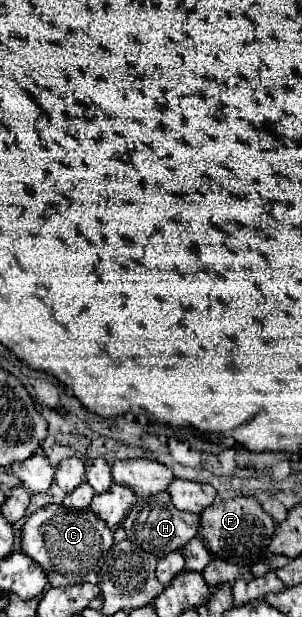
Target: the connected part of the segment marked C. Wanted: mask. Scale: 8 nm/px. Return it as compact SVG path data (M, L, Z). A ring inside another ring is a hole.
M46 505L34 511L22 527L22 551L48 575L52 587L96 583L104 557L112 547L112 531L90 509L72 511L64 505Z

